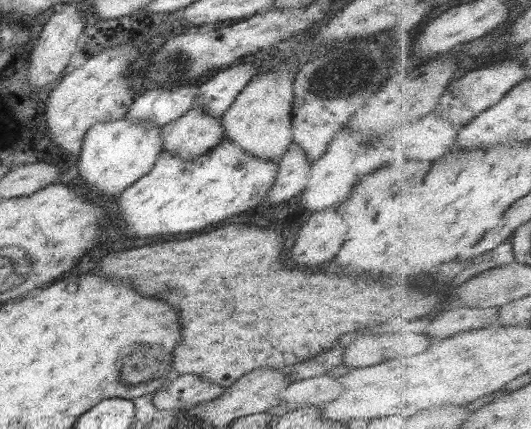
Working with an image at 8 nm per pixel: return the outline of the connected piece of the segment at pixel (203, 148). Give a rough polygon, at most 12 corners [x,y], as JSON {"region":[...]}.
{"region":[[190,108],[160,127],[161,149],[190,159],[223,138],[219,118]]}

